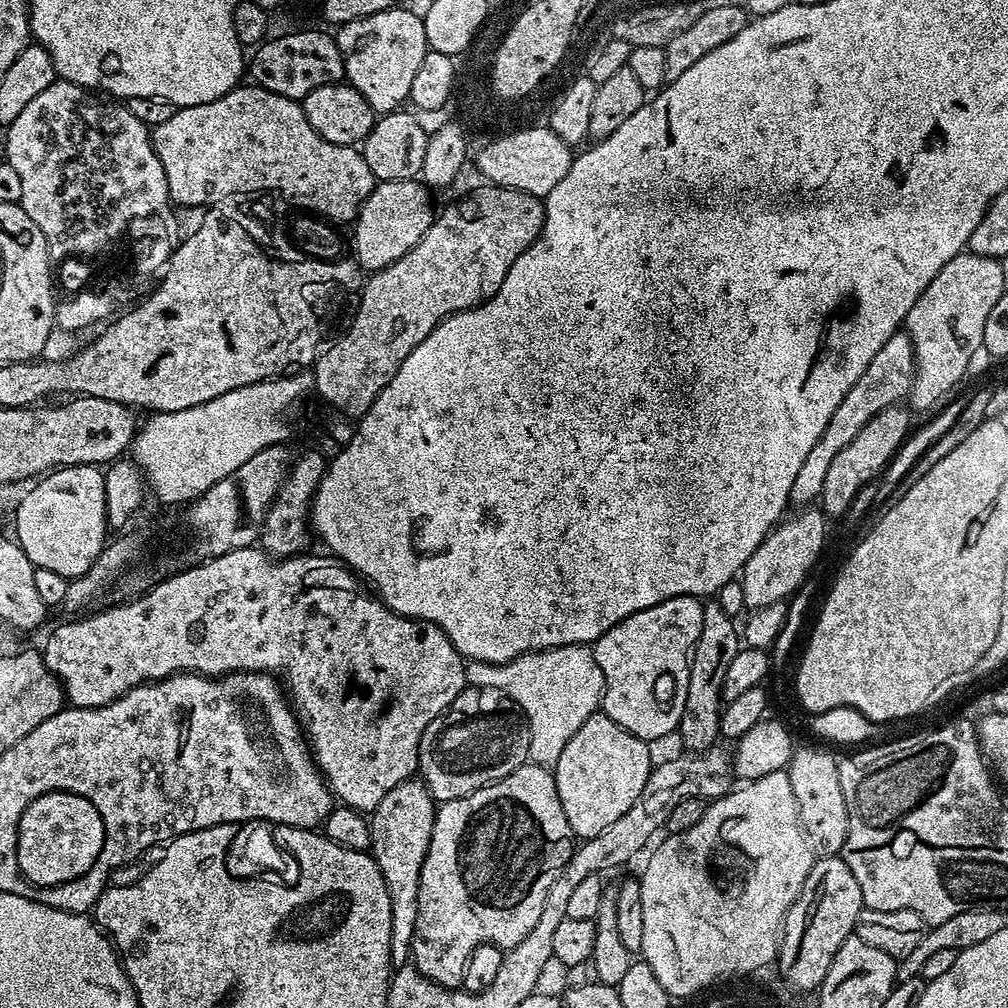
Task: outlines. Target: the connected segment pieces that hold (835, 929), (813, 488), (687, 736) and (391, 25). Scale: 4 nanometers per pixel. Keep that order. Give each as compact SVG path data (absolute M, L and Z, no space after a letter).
M843 855L819 857L810 874L806 874L806 882L802 882L802 890L784 919L778 953L778 965L784 975L781 977L796 988L819 989L826 970L830 970L830 962L834 962L834 954L838 954L838 946L855 933L864 907L858 878L846 866Z
M901 330L893 334L874 354L870 366L858 377L858 382L850 386L846 398L838 405L838 410L830 418L826 430L822 430L822 438L818 438L814 450L810 450L808 457L802 461L802 467L794 478L794 486L790 486L790 504L793 509L803 510L815 505L822 494L822 481L826 479L826 473L830 470L830 462L834 462L834 454L845 446L850 446L854 438L858 438L858 430L874 418L882 410L899 405L912 391L912 383L916 377L916 359L914 358L914 346L910 342L907 331Z
M712 598L704 604L702 634L698 634L698 642L692 651L690 686L686 686L686 702L678 729L678 737L688 747L685 749L689 753L707 752L721 739L720 710L726 670L742 647L742 632L736 623L733 617L726 614L726 610L722 610L719 599Z
M399 6L370 14L370 18L358 22L339 25L335 38L344 59L347 83L370 102L372 111L377 114L395 112L403 105L400 103L408 100L414 74L430 51L421 13Z

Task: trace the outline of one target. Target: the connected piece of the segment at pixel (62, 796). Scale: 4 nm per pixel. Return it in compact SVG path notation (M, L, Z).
M73 792L40 795L26 806L19 819L16 861L29 882L40 887L62 885L90 870L105 844L105 822L89 799Z

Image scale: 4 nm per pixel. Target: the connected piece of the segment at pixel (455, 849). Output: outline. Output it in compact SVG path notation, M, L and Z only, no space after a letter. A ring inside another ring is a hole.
M529 762L518 770L506 774L506 778L495 780L493 784L487 784L485 788L474 790L468 796L443 801L436 809L434 830L430 834L430 846L426 858L422 862L422 874L418 882L417 935L412 939L411 963L422 975L435 981L436 984L453 990L459 989L464 982L464 971L468 965L468 959L475 948L490 944L493 948L507 950L518 946L518 942L522 942L522 938L526 938L526 934L538 923L538 918L542 918L542 906L546 902L546 894L550 894L550 885L554 883L554 878L558 878L562 866L566 866L566 862L570 862L573 847L574 837L570 830L570 822L566 822L566 810L562 810L562 802L558 798L556 777L553 769L543 764Z

